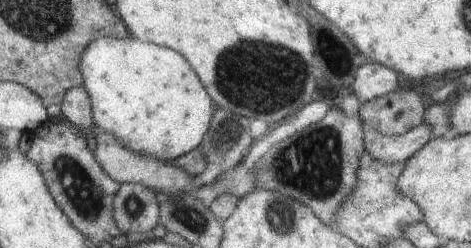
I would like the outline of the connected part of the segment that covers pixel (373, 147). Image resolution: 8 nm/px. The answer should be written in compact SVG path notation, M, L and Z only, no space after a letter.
M421 123L401 136L384 136L372 128L364 131L364 151L380 164L407 162L426 142L433 138L432 128Z

